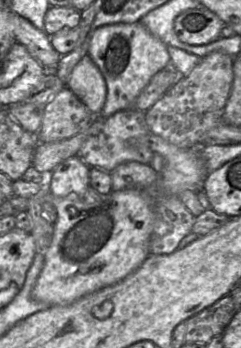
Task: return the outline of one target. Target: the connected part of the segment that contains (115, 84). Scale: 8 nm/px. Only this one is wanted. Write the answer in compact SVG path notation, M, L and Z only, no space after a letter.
M140 21L99 27L91 37L88 55L99 68L107 85L105 105L100 115L94 116L94 119L131 109L151 79L171 64L168 46Z

